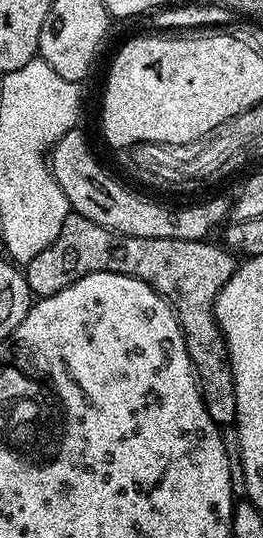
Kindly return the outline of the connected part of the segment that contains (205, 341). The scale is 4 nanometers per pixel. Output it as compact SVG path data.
M74 212L68 214L57 240L25 263L27 283L36 299L48 298L61 288L89 276L93 272L113 272L140 278L151 285L177 316L179 327L199 380L203 403L220 424L234 423L231 410L233 376L231 362L227 358L227 345L215 319L215 297L221 292L225 280L233 276L237 258L226 245L214 246L211 240L165 240L145 236L125 236L113 230L106 230L101 224Z

